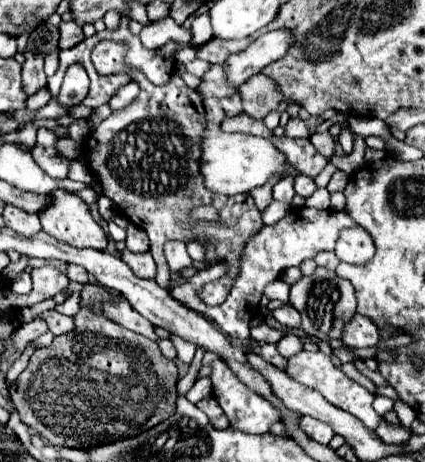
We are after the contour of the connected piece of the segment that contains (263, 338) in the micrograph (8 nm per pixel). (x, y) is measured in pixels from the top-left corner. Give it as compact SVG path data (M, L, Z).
M262 323L262 325L250 329L250 339L256 343L278 343L282 333L286 333L286 329L280 331L280 329L272 329L270 325Z

